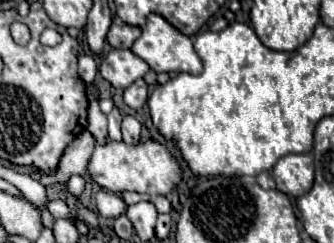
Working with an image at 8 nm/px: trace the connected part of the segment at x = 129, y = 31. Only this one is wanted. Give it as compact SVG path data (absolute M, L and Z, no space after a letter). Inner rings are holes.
M113 24L109 34L107 34L107 42L113 48L131 48L133 42L141 36L141 28L137 26L129 26L129 24Z

